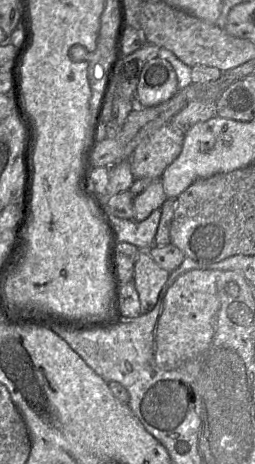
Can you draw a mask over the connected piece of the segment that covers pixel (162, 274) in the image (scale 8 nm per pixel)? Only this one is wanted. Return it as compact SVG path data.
M140 250L133 281L141 303L141 314L149 313L156 306L169 275L170 272L160 267L151 257L149 250Z

